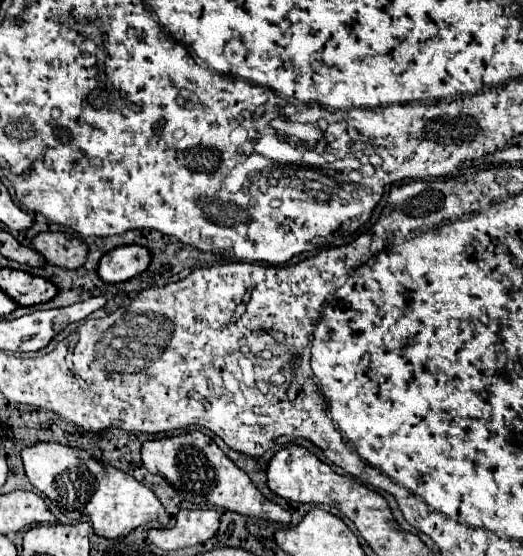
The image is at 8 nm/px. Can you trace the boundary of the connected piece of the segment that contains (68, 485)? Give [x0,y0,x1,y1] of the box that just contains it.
[21,442,169,538]

